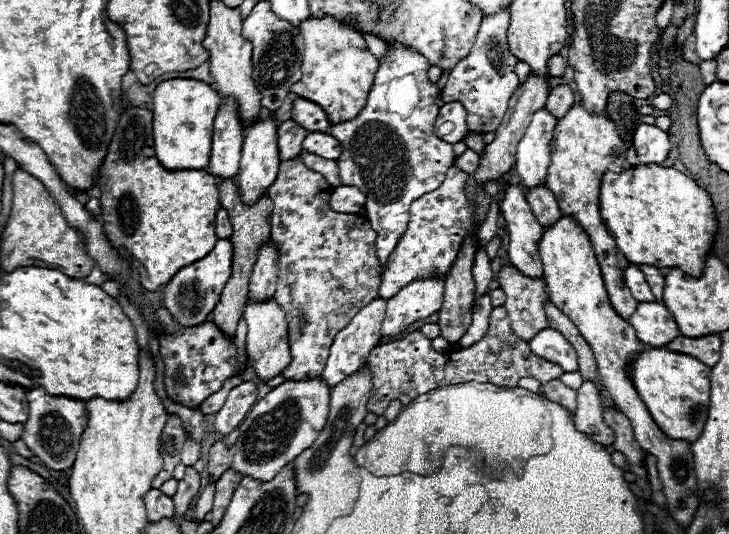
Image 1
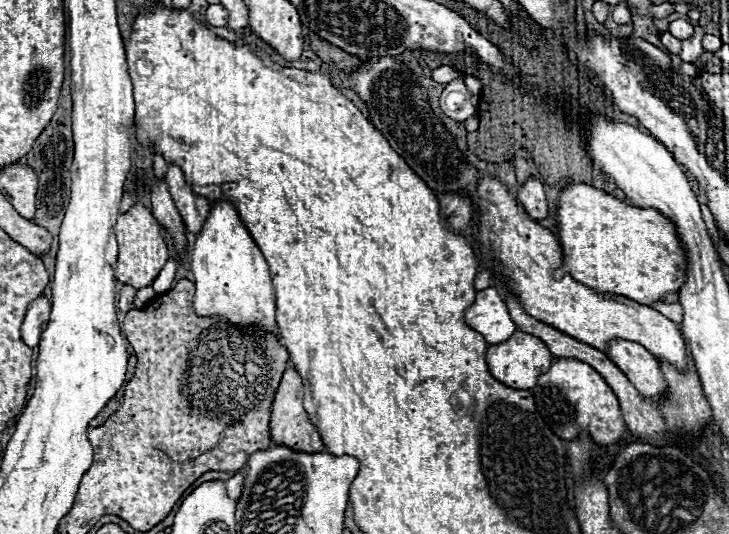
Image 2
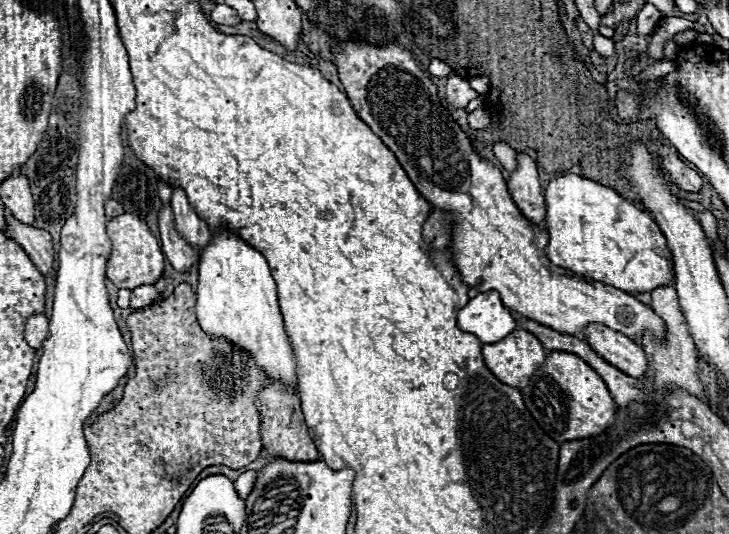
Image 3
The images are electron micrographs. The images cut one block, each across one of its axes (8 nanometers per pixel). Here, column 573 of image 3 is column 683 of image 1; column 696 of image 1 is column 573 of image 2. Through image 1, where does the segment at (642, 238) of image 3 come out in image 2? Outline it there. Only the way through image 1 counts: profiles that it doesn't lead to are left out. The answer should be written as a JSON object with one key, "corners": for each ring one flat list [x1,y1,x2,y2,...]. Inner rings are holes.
{"corners":[[572,184,558,196,558,228,566,258,564,270,598,294,620,294,650,306,652,302,660,302,666,294,678,294,686,282,688,260,676,226,654,208,628,206,590,184]]}

